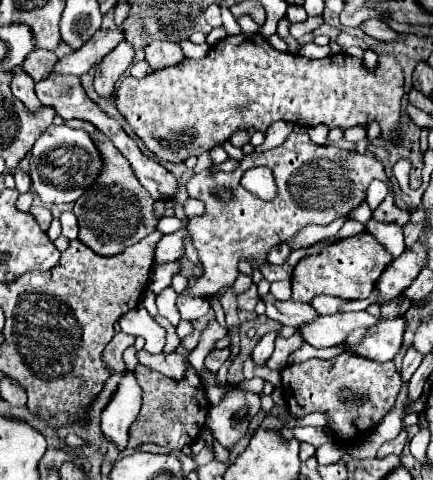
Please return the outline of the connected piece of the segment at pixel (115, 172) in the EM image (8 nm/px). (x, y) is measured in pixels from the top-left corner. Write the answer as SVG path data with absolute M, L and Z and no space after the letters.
M69 119L65 123L73 129L87 131L103 161L101 173L95 179L97 183L93 183L81 195L81 199L75 201L75 207L73 207L73 213L79 221L79 241L85 243L89 249L93 249L97 255L103 255L103 257L117 255L157 229L159 217L155 215L153 199L149 199L149 193L143 189L143 185L133 175L129 161L125 157L121 157L121 153L113 147L113 143L107 139L107 135L97 131L87 121Z

